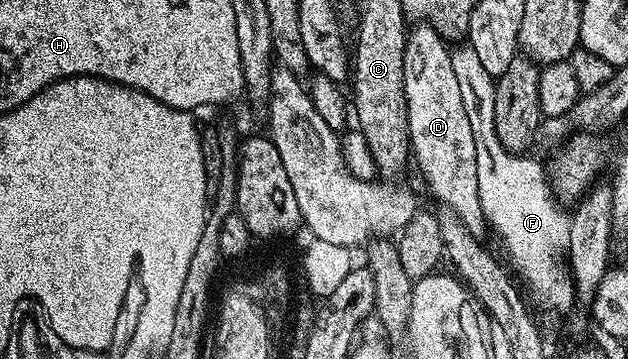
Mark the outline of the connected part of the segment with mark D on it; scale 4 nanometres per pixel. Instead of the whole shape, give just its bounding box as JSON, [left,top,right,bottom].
[403,23,488,237]

